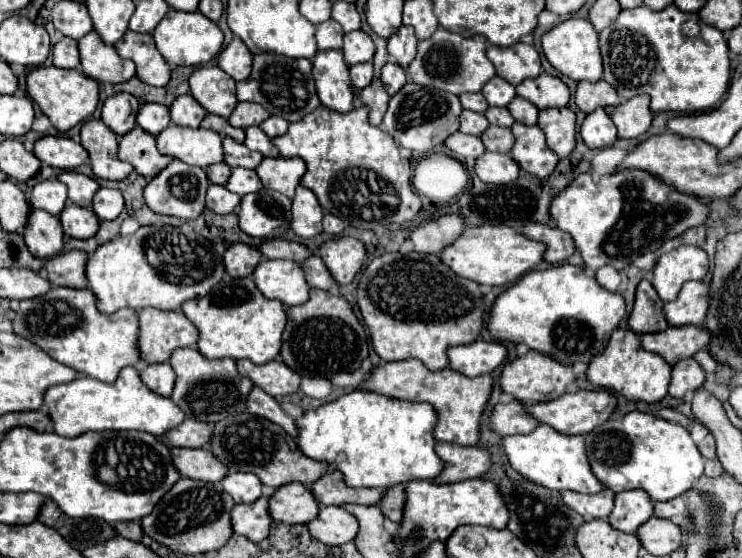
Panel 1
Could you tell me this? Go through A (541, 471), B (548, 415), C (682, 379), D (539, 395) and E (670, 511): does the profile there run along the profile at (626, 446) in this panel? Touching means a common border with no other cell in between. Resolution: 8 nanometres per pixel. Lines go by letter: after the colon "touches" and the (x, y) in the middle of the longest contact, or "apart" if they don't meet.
A: touches (589, 463)
B: touches (598, 425)
C: apart
D: apart
E: touches (667, 500)

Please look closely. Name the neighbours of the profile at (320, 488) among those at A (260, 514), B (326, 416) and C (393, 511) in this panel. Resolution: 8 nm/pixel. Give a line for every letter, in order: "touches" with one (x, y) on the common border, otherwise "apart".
A: apart
B: touches (353, 486)
C: touches (380, 498)

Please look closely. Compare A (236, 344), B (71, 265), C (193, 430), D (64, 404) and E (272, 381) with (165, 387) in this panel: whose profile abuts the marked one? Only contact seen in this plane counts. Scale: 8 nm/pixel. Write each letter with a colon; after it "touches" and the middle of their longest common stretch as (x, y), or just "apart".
A: apart
B: apart
C: apart
D: touches (149, 388)
E: apart

